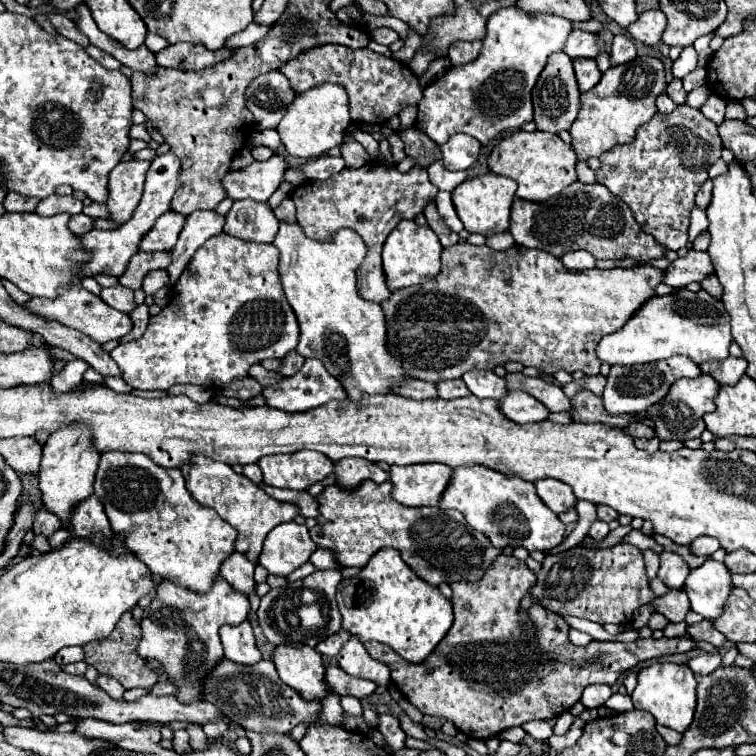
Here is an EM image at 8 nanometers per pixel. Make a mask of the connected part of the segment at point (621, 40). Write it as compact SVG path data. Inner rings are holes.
M614 36L612 50L610 50L610 64L620 66L620 64L626 64L626 62L630 62L634 58L636 58L634 42L630 38L626 38L626 36Z

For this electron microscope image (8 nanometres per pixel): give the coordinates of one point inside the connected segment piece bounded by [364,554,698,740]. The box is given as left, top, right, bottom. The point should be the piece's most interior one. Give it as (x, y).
(485, 676)

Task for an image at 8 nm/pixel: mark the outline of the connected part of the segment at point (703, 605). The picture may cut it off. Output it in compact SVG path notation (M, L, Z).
M706 560L702 566L690 570L684 590L690 598L692 610L704 618L720 616L724 600L732 590L730 572L722 562Z

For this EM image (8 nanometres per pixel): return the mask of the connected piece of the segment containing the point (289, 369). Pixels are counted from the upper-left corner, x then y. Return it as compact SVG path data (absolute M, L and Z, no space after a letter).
M290 352L286 358L284 358L284 366L278 370L282 376L294 376L300 368L302 368L302 364L304 364L304 358L300 358L300 356L296 356L296 352Z

